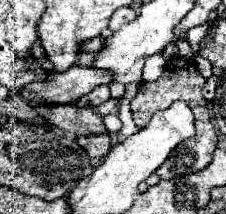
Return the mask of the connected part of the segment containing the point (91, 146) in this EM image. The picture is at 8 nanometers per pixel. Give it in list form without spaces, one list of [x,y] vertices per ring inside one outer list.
[[[103,133],[103,135],[83,135],[83,137],[77,137],[77,143],[89,153],[91,159],[103,159],[109,153],[109,149],[111,149],[109,133]]]

